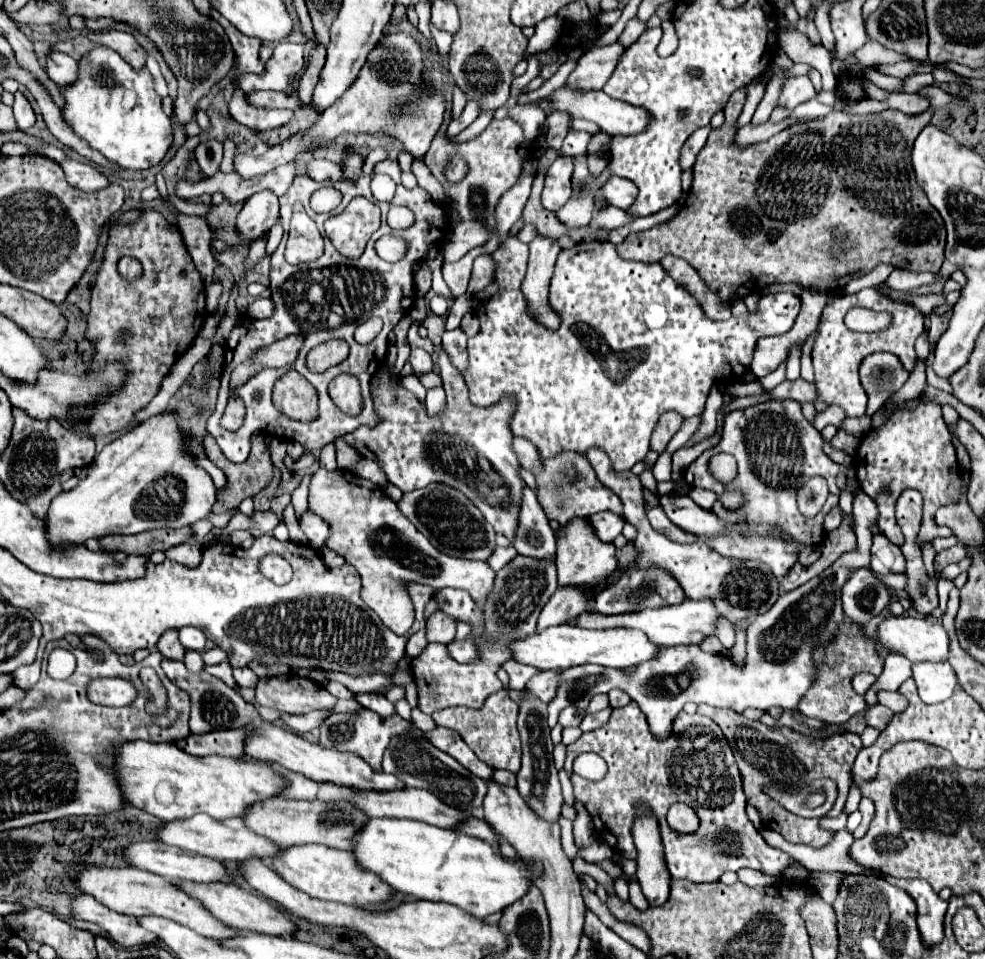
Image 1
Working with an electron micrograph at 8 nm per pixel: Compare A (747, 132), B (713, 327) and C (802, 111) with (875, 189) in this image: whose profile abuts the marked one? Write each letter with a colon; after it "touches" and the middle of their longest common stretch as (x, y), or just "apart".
A: touches (761, 141)
B: touches (633, 259)
C: touches (820, 116)

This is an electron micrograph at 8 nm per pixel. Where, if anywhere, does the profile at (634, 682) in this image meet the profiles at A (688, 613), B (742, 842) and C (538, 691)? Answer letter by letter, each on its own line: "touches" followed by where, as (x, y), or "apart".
A: touches (678, 644)
B: touches (648, 724)
C: touches (556, 686)

